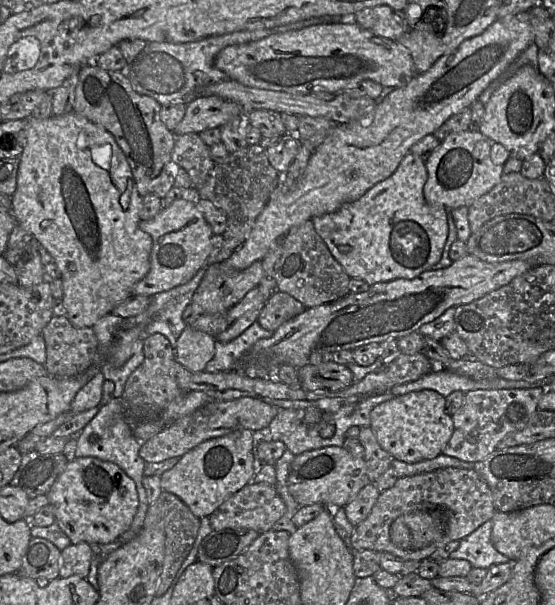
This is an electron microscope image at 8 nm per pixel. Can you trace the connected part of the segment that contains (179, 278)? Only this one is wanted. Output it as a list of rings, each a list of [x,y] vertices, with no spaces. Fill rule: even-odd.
[[[198,196],[182,197],[172,202],[169,207],[162,208],[153,219],[140,221],[139,228],[151,236],[153,245],[150,253],[149,272],[133,286],[132,295],[153,296],[186,284],[201,267],[207,265],[207,258],[213,248],[211,244],[213,233],[202,212],[197,208],[198,200],[200,200]]]

